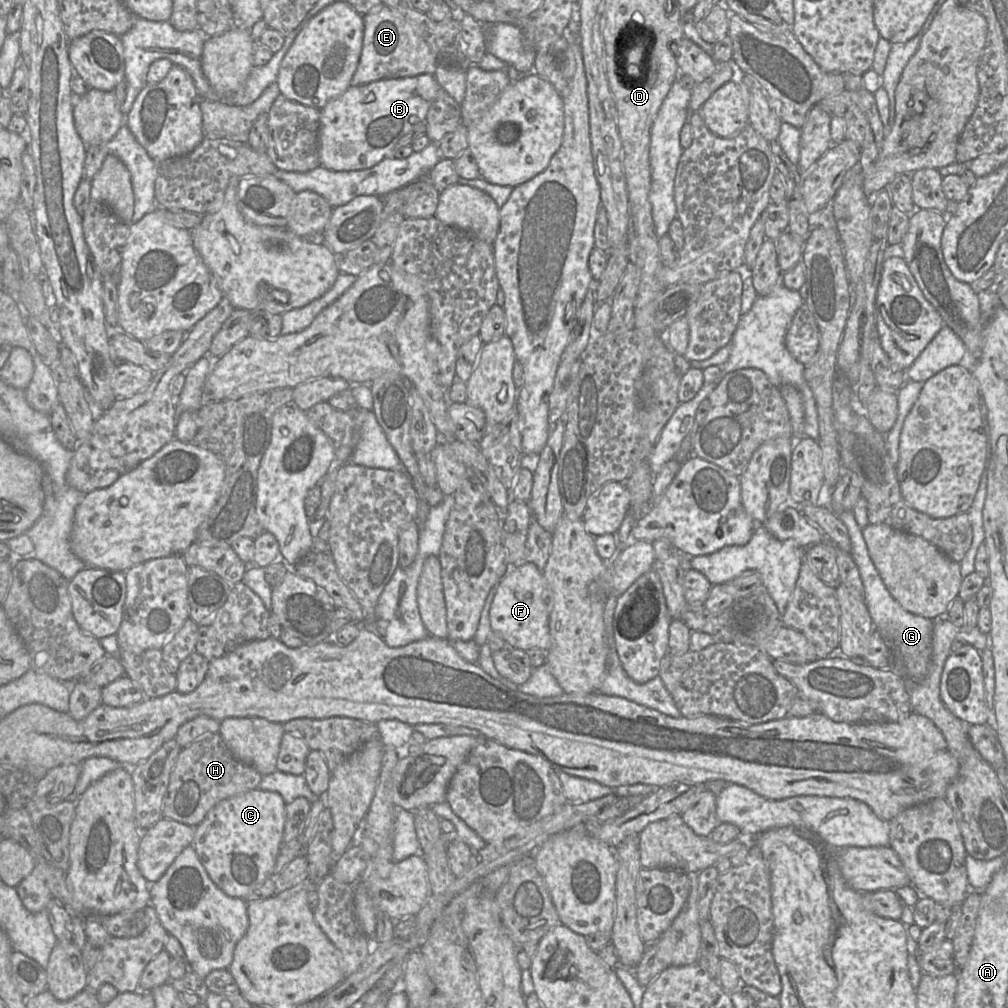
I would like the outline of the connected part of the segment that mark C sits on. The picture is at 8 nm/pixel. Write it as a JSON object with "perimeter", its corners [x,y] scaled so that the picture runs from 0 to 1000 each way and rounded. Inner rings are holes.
{"perimeter":[[[250,783],[214,798],[192,822],[192,840],[209,873],[226,889],[244,890],[269,868],[281,837],[284,797],[276,786]]]}

